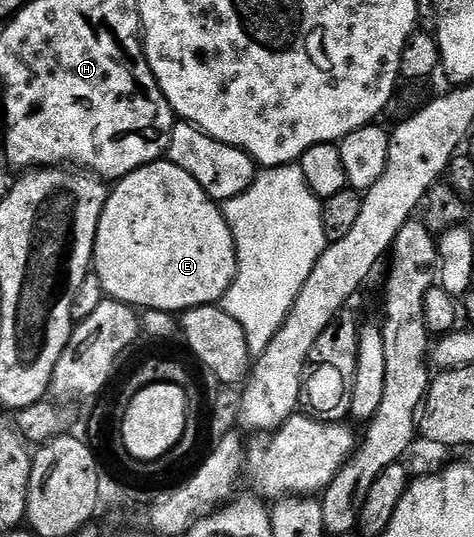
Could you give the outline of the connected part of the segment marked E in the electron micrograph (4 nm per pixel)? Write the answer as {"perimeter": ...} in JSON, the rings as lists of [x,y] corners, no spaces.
{"perimeter":[[[160,159],[119,178],[108,192],[105,211],[101,211],[101,223],[97,223],[93,272],[97,275],[97,279],[101,279],[101,287],[108,298],[123,301],[125,304],[138,307],[143,311],[156,309],[165,313],[182,315],[189,309],[222,302],[223,296],[227,294],[237,275],[235,240],[231,234],[229,223],[223,218],[222,208],[203,190],[201,183],[197,183],[197,179],[193,179],[193,175],[189,175],[189,171],[181,171],[181,167],[177,167],[172,161]]]}

